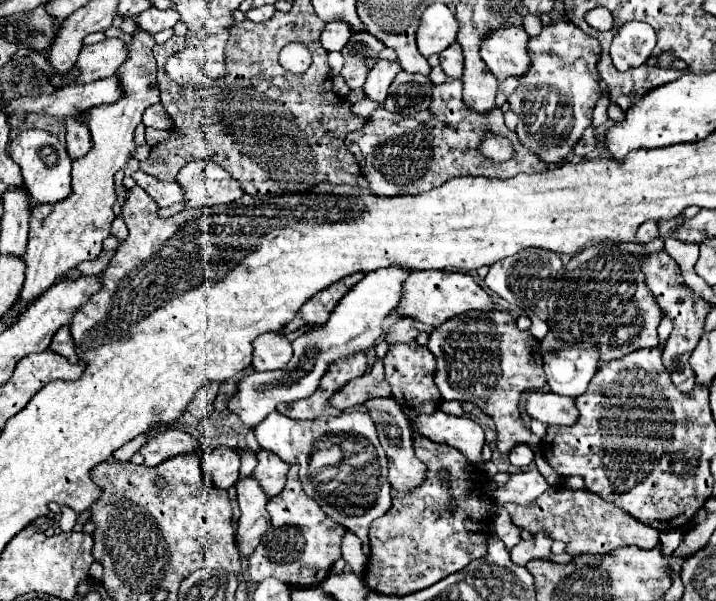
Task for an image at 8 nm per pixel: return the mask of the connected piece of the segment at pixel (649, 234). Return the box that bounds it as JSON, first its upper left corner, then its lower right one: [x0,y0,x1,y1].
[637,222,659,244]

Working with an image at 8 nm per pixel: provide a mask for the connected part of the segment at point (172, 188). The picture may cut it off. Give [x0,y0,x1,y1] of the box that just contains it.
[133,170,183,208]

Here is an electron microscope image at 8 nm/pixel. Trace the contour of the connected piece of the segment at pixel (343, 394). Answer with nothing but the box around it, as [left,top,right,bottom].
[331,362,391,410]

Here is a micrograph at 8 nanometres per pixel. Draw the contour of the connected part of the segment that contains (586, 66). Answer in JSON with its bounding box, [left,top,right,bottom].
[507,18,601,164]

